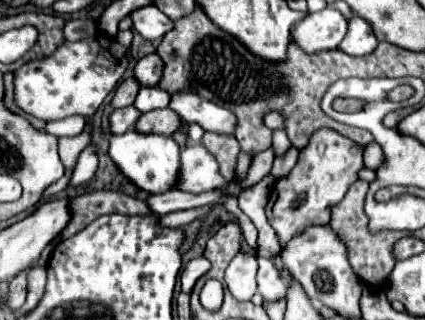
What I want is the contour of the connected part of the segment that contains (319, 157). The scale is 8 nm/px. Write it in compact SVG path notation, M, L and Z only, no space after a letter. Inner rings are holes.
M334 130L316 132L308 148L300 152L298 164L288 174L288 178L280 178L274 184L274 192L266 206L268 222L276 230L280 246L286 248L286 244L308 226L328 226L332 206L338 204L352 182L356 182L356 174L362 166L364 164L360 144L354 144Z

